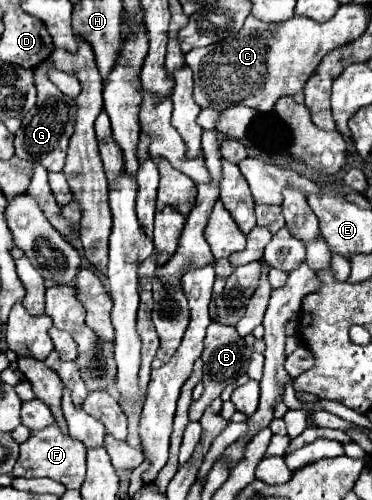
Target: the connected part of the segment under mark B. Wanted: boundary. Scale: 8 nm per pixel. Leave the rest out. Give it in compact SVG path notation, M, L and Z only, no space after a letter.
M211 322L209 328L207 328L207 336L205 336L205 350L201 354L201 360L203 360L203 384L205 384L205 392L199 400L195 400L191 404L191 410L189 410L189 420L191 422L199 422L205 408L221 396L223 388L227 384L231 384L235 378L239 378L241 374L245 374L247 370L247 364L249 364L249 358L251 358L251 350L245 346L245 340L241 336L237 336L237 330L233 326L221 326L221 324L215 324Z

